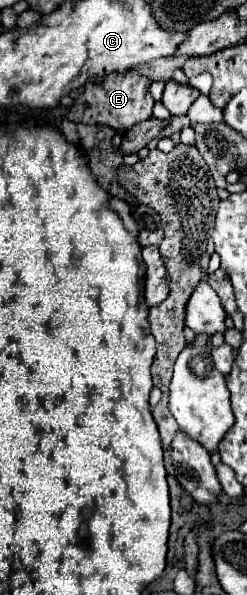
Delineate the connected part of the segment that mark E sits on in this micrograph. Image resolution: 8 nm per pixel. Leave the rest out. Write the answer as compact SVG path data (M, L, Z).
M129 70L125 74L109 74L101 84L85 84L85 90L75 98L69 108L69 120L85 122L85 124L107 124L119 132L129 130L131 126L149 120L155 100L149 94L149 78L141 76L137 70Z

